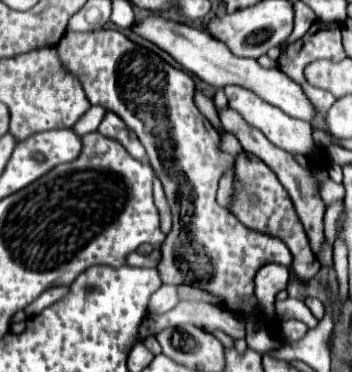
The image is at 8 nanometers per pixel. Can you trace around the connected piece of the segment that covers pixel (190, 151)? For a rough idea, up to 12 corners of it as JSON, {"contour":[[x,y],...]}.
{"contour":[[115,29],[57,51],[91,105],[135,131],[173,227],[165,285],[263,321],[253,279],[279,239],[217,203],[235,159],[193,79]]}

